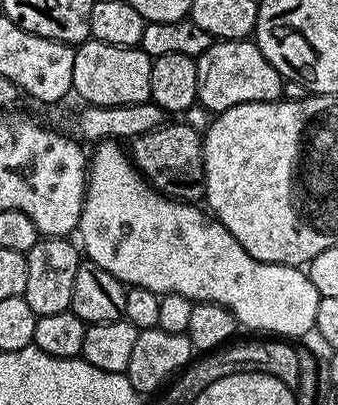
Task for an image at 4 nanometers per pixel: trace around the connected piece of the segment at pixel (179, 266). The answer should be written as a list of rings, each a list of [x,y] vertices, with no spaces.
[[[105,139],[102,142],[94,144],[93,150],[89,155],[89,166],[87,169],[87,192],[83,198],[83,208],[81,209],[81,217],[79,218],[79,226],[77,228],[78,242],[81,244],[81,251],[90,262],[101,265],[101,269],[105,269],[109,273],[113,273],[113,277],[117,277],[127,287],[140,287],[141,289],[149,289],[159,296],[168,295],[169,293],[181,293],[185,298],[195,303],[216,303],[225,309],[229,309],[235,315],[236,324],[240,328],[248,327],[248,332],[263,333],[263,263],[257,261],[240,245],[233,237],[233,233],[229,233],[229,229],[225,229],[220,225],[219,220],[212,217],[206,210],[198,211],[198,206],[192,205],[187,201],[178,199],[168,199],[162,195],[160,191],[155,190],[138,171],[135,170],[130,154],[125,150],[122,142]]]

